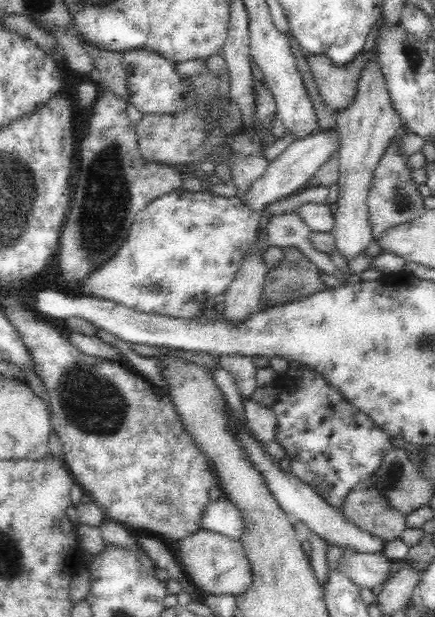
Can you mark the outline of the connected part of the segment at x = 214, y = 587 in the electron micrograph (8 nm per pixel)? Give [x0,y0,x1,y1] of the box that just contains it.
[178,529,253,596]

